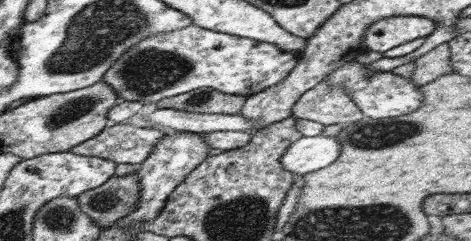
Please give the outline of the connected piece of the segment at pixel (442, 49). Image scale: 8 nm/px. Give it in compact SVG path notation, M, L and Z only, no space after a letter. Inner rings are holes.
M442 43L415 60L410 79L415 86L424 86L435 78L452 74L449 43Z

